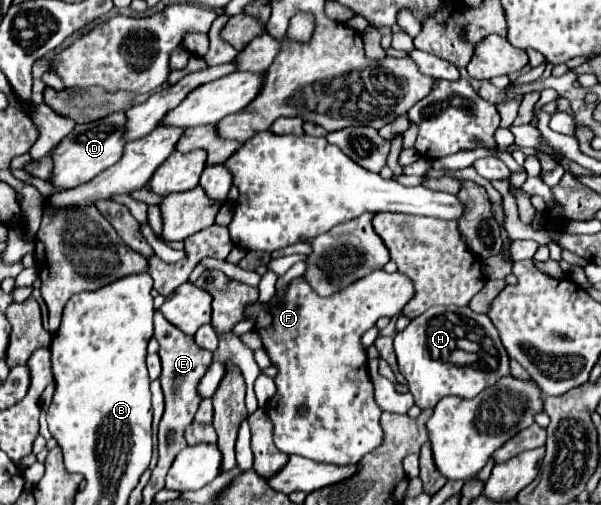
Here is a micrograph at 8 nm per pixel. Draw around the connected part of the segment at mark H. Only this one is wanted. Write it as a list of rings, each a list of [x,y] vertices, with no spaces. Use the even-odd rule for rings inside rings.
[[[433,306],[413,318],[405,330],[395,334],[395,354],[399,372],[405,376],[421,410],[435,408],[449,394],[475,398],[483,388],[511,374],[509,356],[499,340],[497,328],[487,314],[477,314],[467,306]]]

